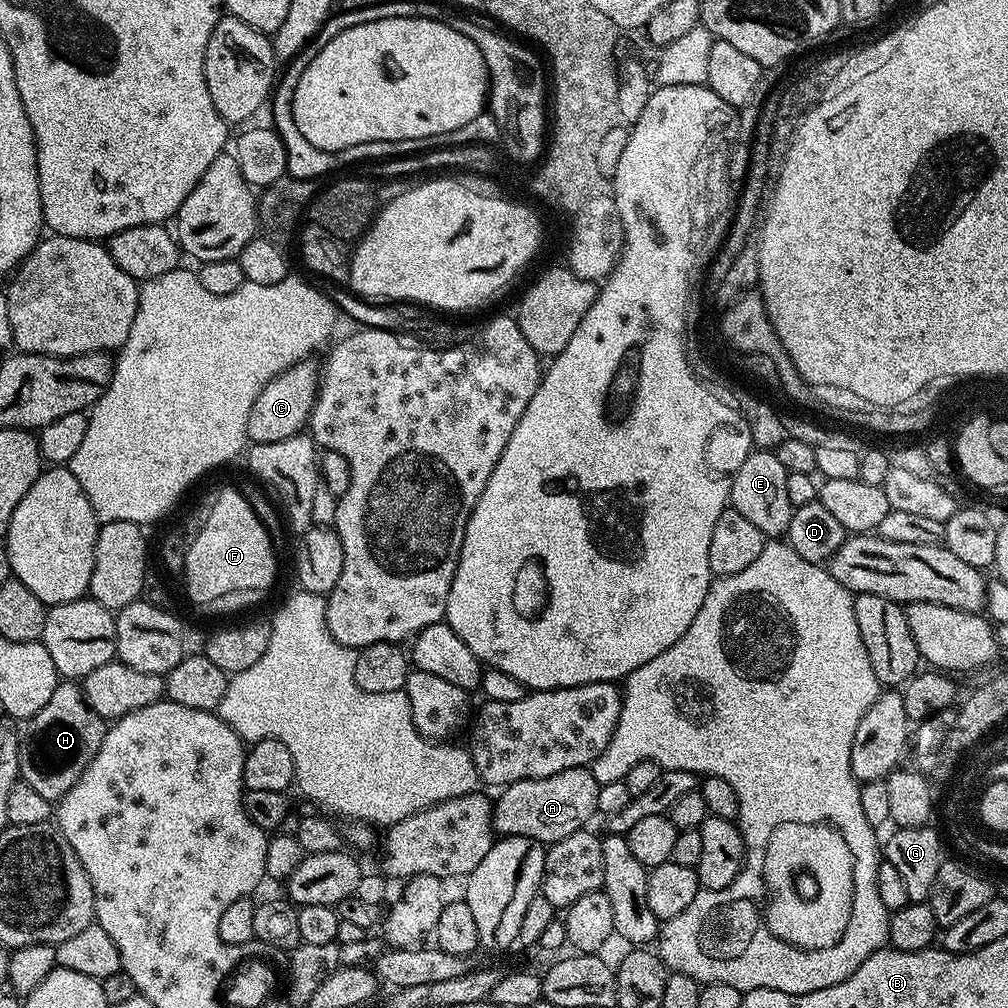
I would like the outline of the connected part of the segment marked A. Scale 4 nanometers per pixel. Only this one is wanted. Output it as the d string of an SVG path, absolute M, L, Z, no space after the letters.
M587 767L562 770L558 774L550 774L546 778L526 778L507 785L500 797L495 797L492 806L492 826L501 837L525 836L531 840L539 840L545 846L557 844L562 838L581 831L591 816L597 815L598 790L600 783Z

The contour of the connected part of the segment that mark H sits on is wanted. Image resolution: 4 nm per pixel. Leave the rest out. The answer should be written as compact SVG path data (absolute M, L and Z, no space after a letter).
M76 682L57 683L50 702L27 721L28 736L20 736L20 779L26 781L42 798L58 802L82 778L86 766L98 754L106 731L106 722L86 702L84 689Z

